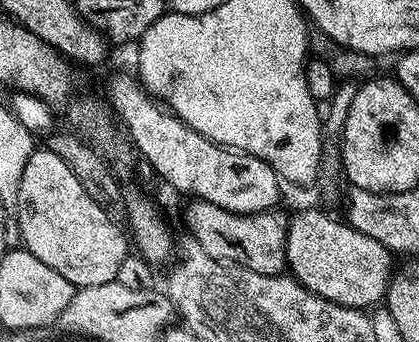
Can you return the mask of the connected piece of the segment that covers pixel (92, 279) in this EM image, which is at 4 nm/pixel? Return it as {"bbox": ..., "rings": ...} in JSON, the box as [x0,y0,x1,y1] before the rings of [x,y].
{"bbox":[18,146,130,289],"rings":[[[46,146],[37,147],[30,154],[30,162],[26,162],[26,171],[22,174],[22,183],[18,185],[18,226],[22,230],[24,247],[38,262],[46,262],[50,270],[58,270],[62,278],[76,285],[77,289],[90,286],[102,286],[116,278],[118,266],[122,266],[122,258],[130,255],[130,244],[120,233],[117,221],[105,212],[86,190],[82,190],[82,182],[74,178],[74,173],[58,154],[54,154]]]}

